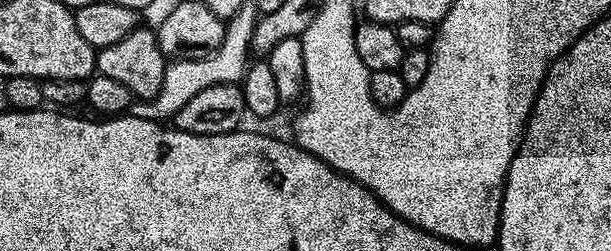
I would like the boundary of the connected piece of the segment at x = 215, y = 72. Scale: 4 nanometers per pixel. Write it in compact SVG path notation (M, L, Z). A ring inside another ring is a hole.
M226 31L223 42L201 60L175 60L166 67L163 74L163 86L159 86L159 94L152 100L134 102L129 108L128 115L144 120L158 122L168 121L179 110L179 106L187 103L187 98L195 98L199 90L207 90L207 86L216 84L237 84L245 74L247 60L241 57L241 42L234 36L233 31Z

